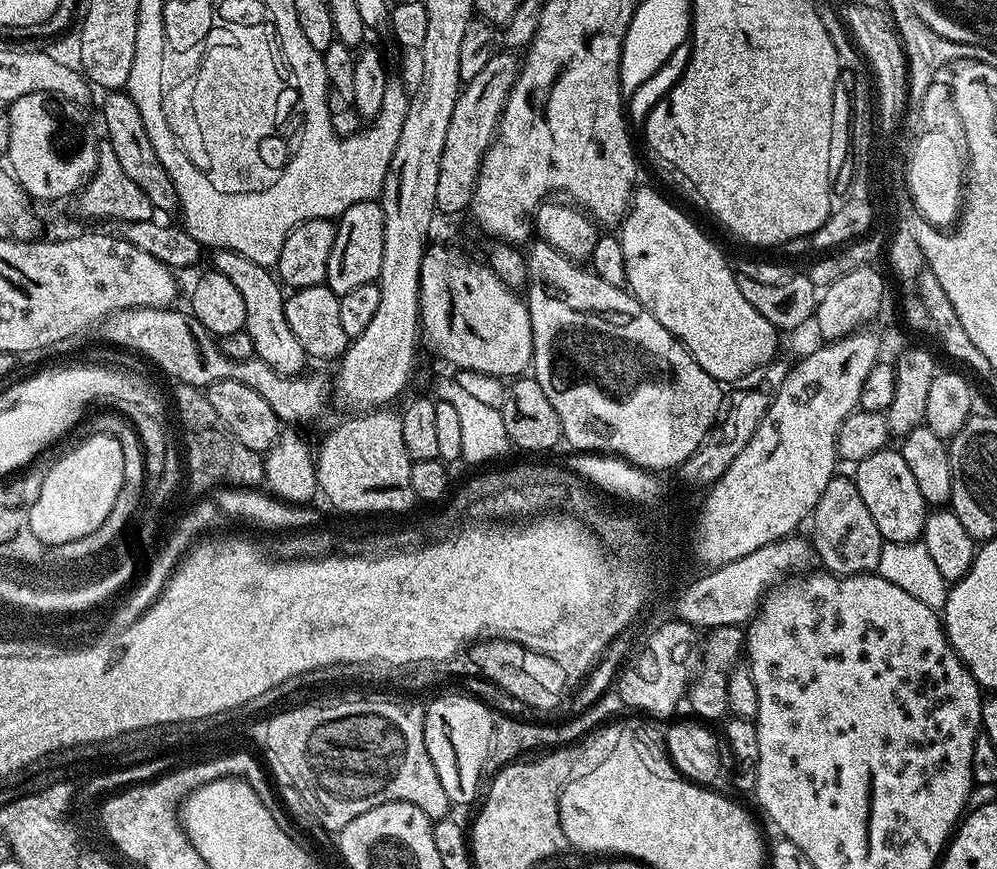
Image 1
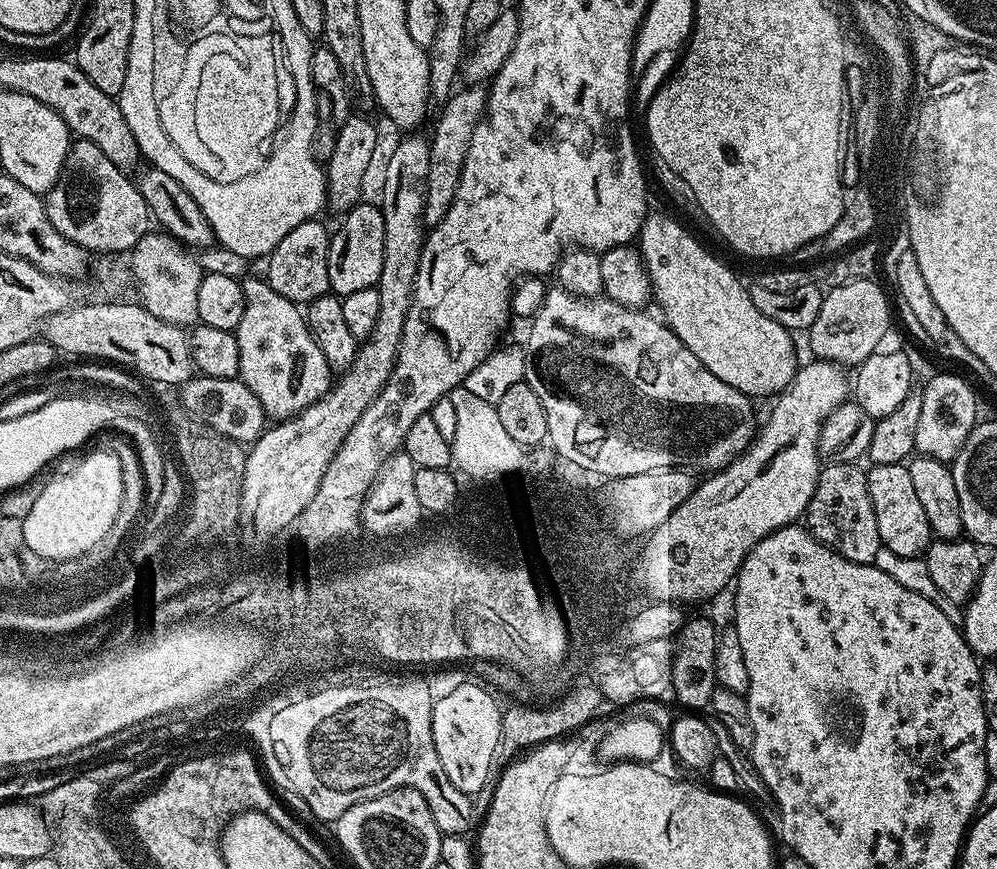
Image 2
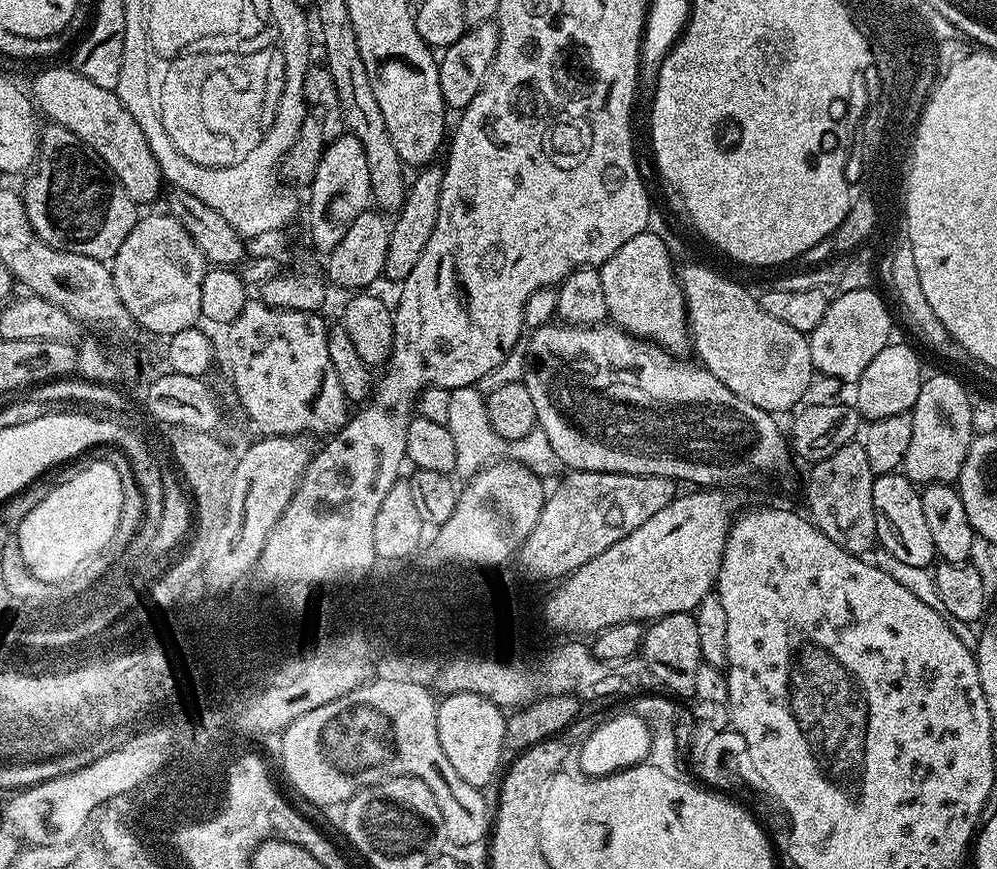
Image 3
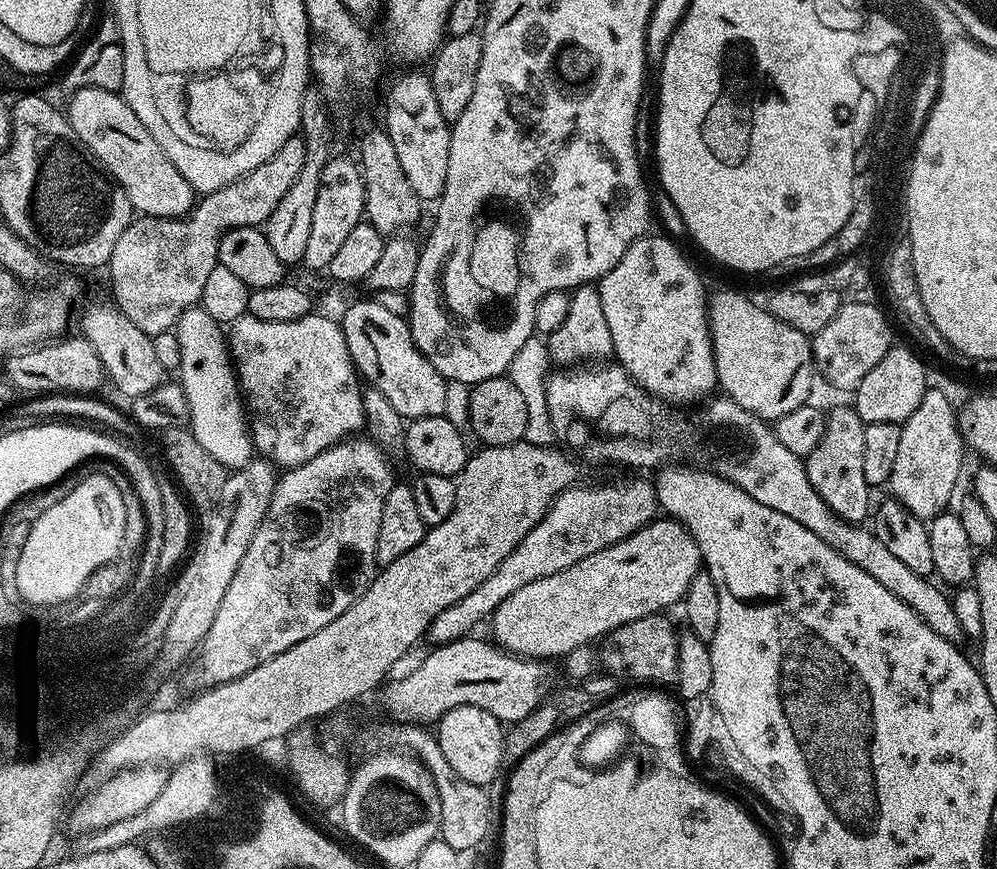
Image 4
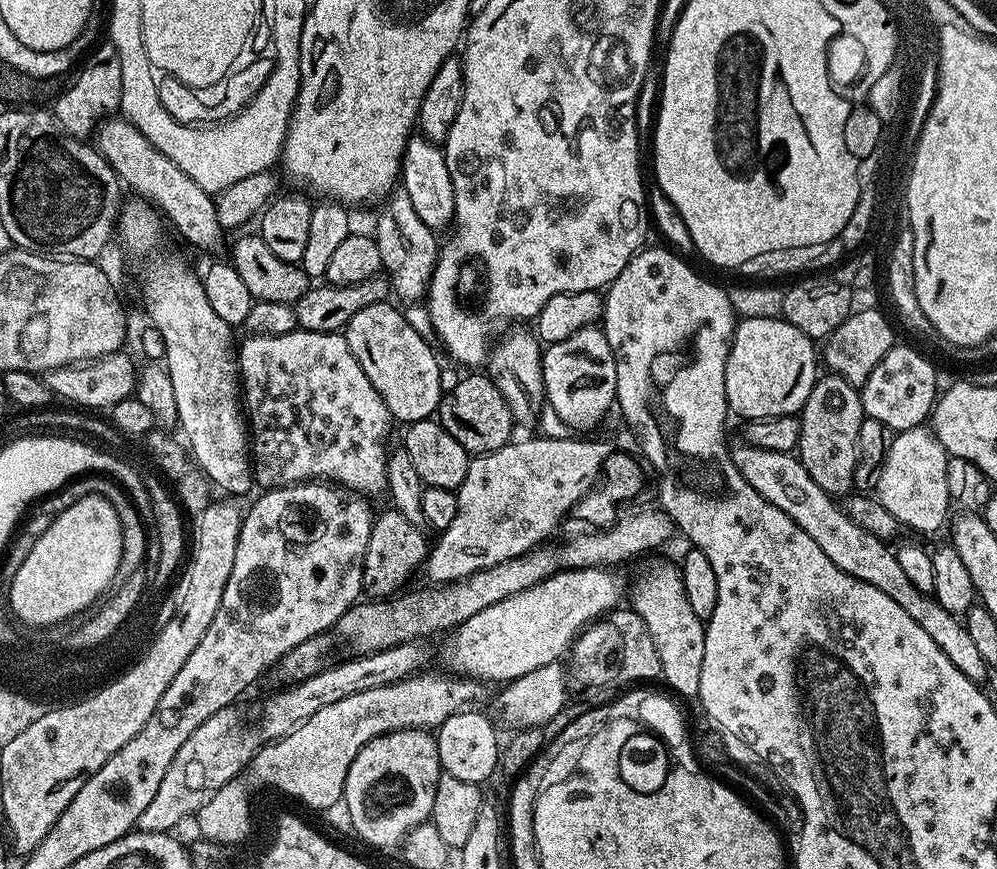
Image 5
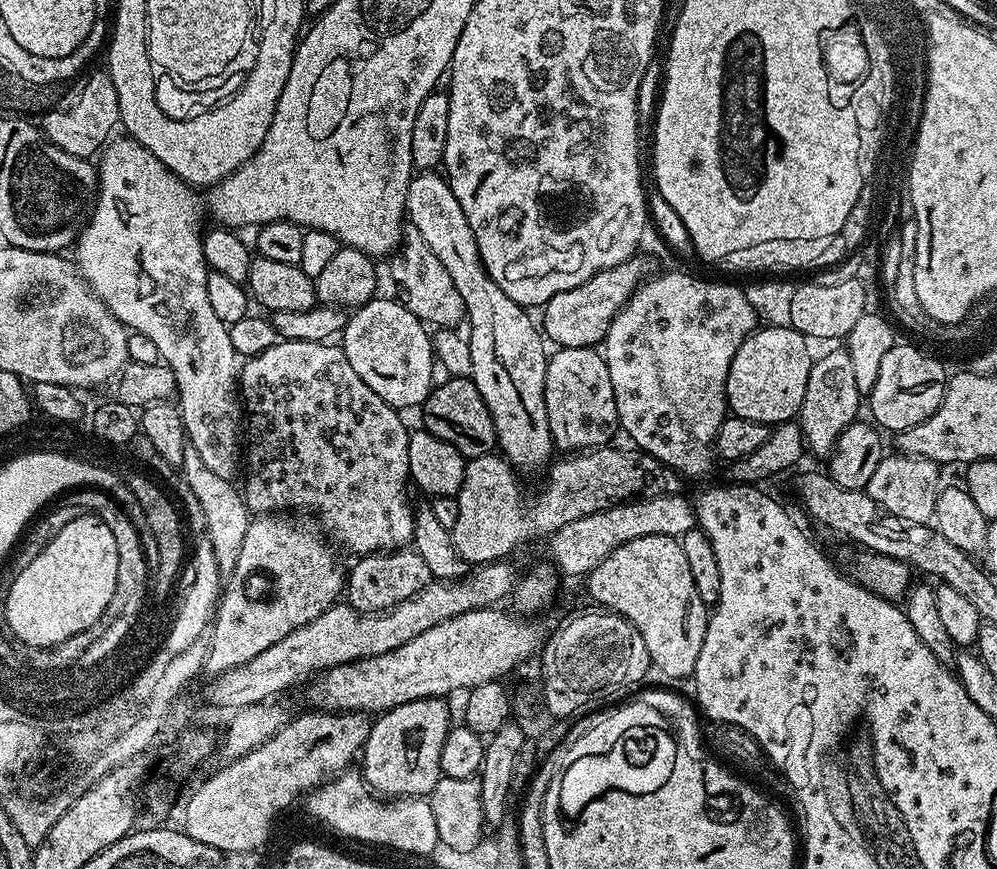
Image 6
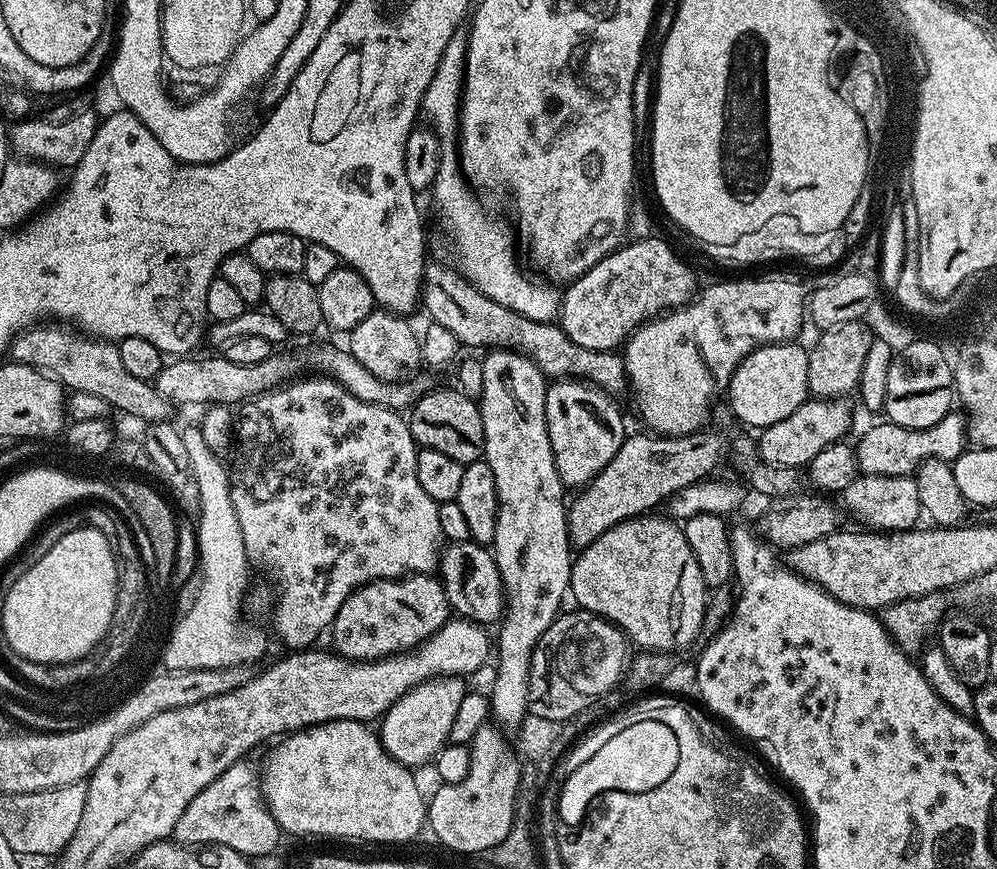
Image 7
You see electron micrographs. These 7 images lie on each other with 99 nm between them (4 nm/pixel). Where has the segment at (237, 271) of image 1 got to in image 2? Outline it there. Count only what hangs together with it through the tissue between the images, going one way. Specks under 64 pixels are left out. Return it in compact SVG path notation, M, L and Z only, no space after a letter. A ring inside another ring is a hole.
M254 274L244 276L242 283L246 310L242 310L242 322L238 322L235 330L240 367L238 378L246 386L250 386L250 390L254 390L254 398L258 398L258 402L262 404L265 417L276 422L286 420L325 396L334 383L334 373L327 365L326 357L319 349L318 342L312 337L301 305L290 302L290 298L282 298L282 294L274 294L267 279L260 277L259 280Z

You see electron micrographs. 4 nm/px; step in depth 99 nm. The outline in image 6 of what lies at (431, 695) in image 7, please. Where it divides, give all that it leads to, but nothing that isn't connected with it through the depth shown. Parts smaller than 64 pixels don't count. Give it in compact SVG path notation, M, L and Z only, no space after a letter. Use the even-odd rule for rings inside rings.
M427 696L391 708L389 712L381 712L371 721L362 749L362 775L375 795L381 798L424 798L434 790L442 775L442 742L446 742L446 734L454 724L448 703L447 699L439 696Z

